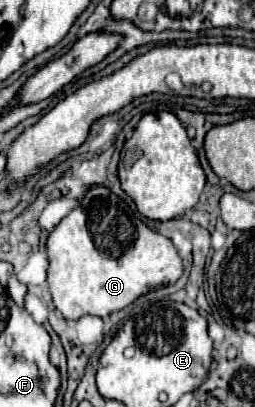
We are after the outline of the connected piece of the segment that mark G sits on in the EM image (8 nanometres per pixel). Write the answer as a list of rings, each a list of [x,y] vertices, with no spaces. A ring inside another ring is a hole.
[[[92,187],[88,189],[86,197],[80,201],[80,207],[72,209],[68,217],[60,221],[60,225],[50,233],[48,243],[48,285],[54,299],[54,307],[64,315],[64,319],[80,319],[82,315],[96,315],[108,317],[140,295],[146,295],[158,287],[172,285],[182,275],[182,259],[172,245],[172,241],[150,227],[146,227],[128,205],[124,205],[110,189],[106,187]]]

